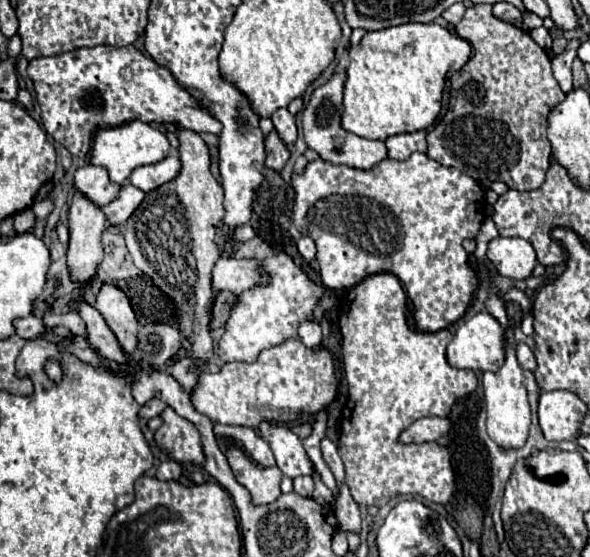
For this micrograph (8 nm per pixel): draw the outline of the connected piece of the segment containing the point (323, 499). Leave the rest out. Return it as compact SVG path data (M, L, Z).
M315 469L315 473L312 475L315 488L313 492L313 499L320 505L326 508L334 509L336 506L336 499L334 498L333 492L325 486L322 482L319 473Z

